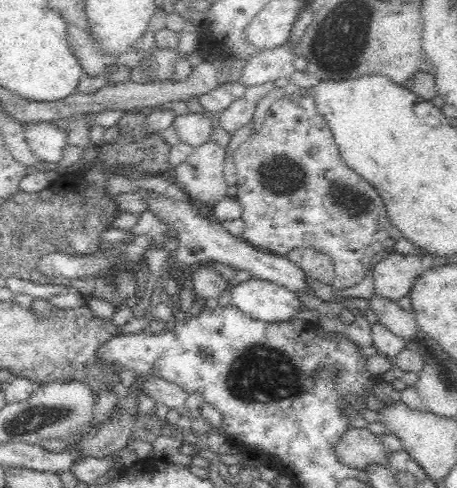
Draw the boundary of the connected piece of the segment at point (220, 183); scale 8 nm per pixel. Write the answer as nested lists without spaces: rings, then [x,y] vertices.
[[[213,136],[210,141],[196,147],[192,154],[183,163],[180,163],[175,171],[171,172],[171,179],[198,205],[216,204],[227,197],[227,184],[223,174],[224,149],[225,144]]]

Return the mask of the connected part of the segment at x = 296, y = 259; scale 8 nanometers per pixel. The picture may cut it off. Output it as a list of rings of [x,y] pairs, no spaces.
[[[296,248],[288,253],[286,258],[304,271],[306,276],[322,284],[332,286],[335,269],[334,264],[326,254],[313,249]]]

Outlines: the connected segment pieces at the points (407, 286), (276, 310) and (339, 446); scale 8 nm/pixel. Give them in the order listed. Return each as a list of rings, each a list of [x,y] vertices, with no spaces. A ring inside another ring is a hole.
[[[389,254],[374,266],[368,281],[374,285],[374,295],[398,302],[409,295],[426,266],[427,262],[421,256]]]
[[[264,280],[235,283],[229,291],[232,293],[230,304],[262,322],[287,321],[304,308],[296,293]]]
[[[351,427],[336,442],[334,453],[338,461],[358,471],[366,471],[372,464],[388,464],[389,452],[378,435],[366,427]]]

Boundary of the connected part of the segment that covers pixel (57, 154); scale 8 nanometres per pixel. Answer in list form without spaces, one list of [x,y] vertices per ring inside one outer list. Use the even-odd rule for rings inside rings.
[[[32,122],[25,128],[26,142],[41,162],[60,163],[66,133],[50,122]]]

